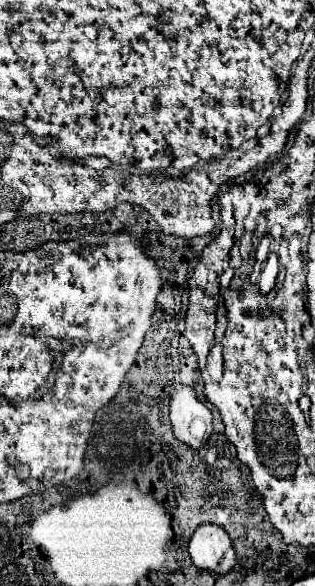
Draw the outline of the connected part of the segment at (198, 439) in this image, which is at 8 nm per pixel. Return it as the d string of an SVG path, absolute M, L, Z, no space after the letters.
M189 385L179 387L171 395L171 423L175 437L195 449L201 447L213 431L209 407L199 401L195 389Z

